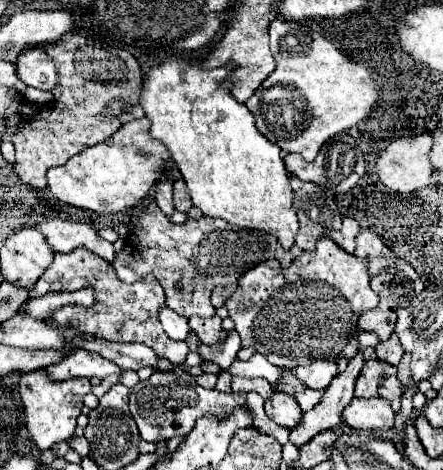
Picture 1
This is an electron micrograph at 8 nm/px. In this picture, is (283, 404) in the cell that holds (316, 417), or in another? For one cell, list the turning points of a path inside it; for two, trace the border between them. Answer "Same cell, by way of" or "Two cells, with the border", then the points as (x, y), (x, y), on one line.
Two cells, with the border (290, 431), (293, 428), (296, 428), (298, 426), (298, 423), (301, 423), (304, 413)

